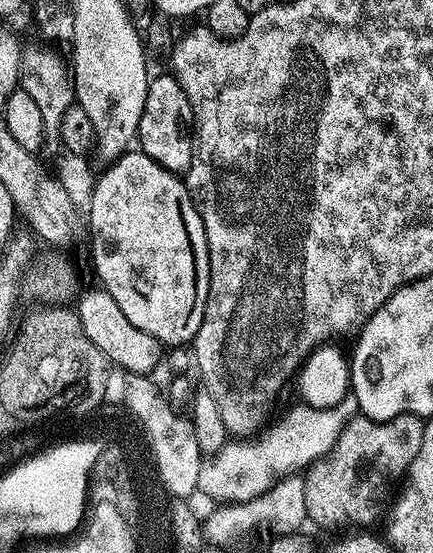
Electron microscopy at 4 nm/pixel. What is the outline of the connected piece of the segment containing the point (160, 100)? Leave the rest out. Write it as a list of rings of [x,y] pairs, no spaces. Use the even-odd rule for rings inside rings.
[[[172,74],[154,75],[149,81],[147,102],[143,102],[143,118],[139,118],[136,143],[140,151],[146,152],[159,166],[174,174],[188,173],[193,161],[195,147],[195,125],[193,111],[183,86]]]

